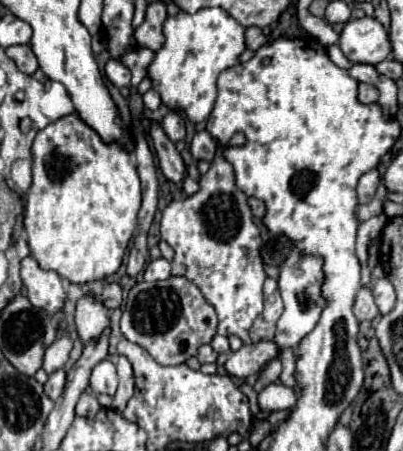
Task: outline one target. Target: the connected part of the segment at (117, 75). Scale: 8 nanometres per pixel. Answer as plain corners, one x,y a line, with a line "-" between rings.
109,59
107,61
107,65
105,65
105,75
107,75
107,79
115,85
115,87
127,87
129,83
131,83
131,73
129,73
129,69
123,65
123,63
119,63
119,61
115,61
115,59

